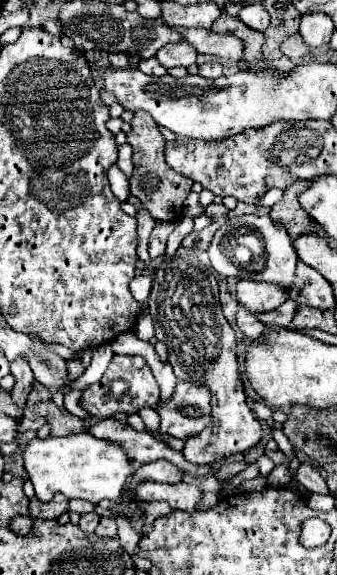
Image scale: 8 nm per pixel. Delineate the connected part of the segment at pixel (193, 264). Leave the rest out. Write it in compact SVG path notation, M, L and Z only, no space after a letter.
M176 256L164 262L156 272L146 308L154 320L156 340L164 342L168 348L168 362L174 368L176 378L196 386L206 386L212 394L212 424L186 440L182 450L184 458L192 464L214 464L256 446L262 438L262 426L246 404L246 394L238 372L236 332L222 314L218 282L212 270L188 256Z

